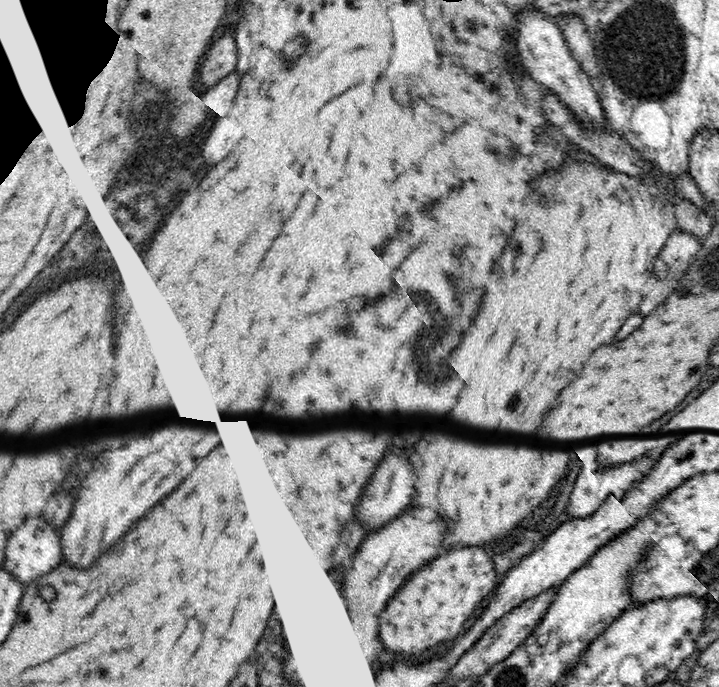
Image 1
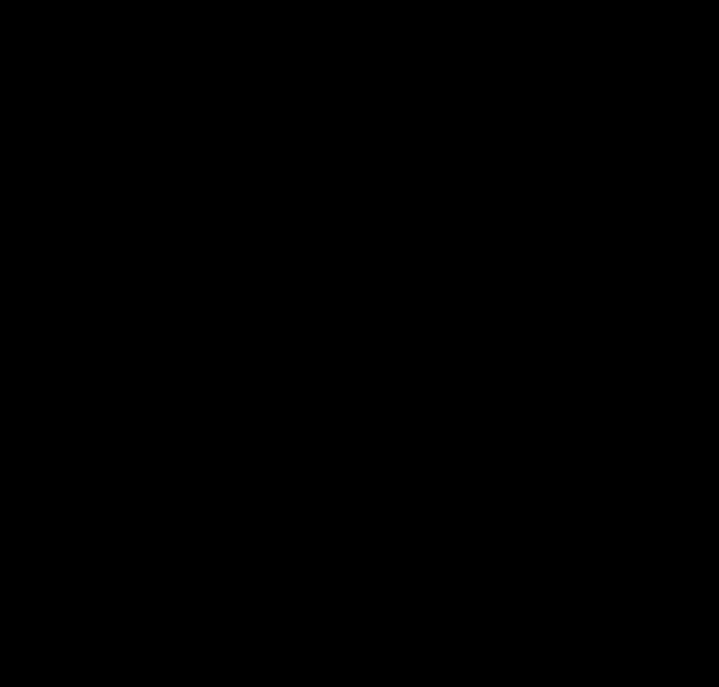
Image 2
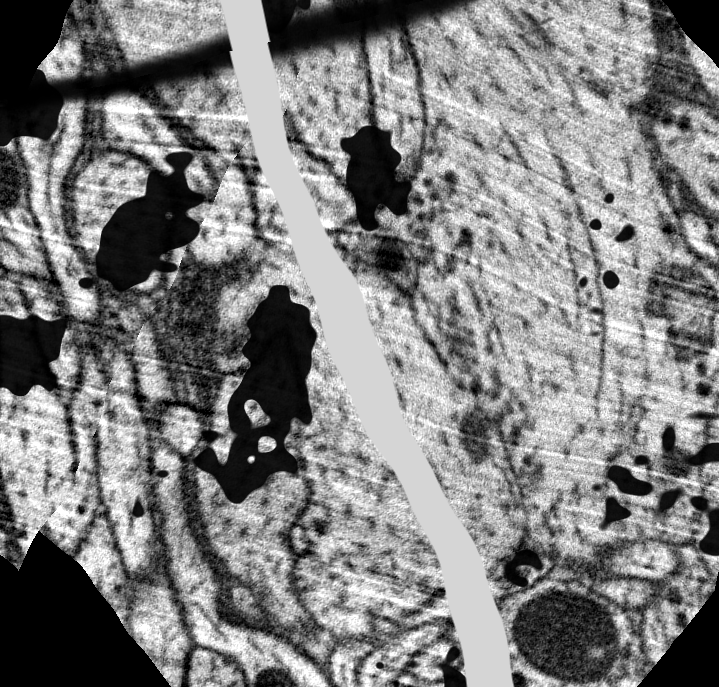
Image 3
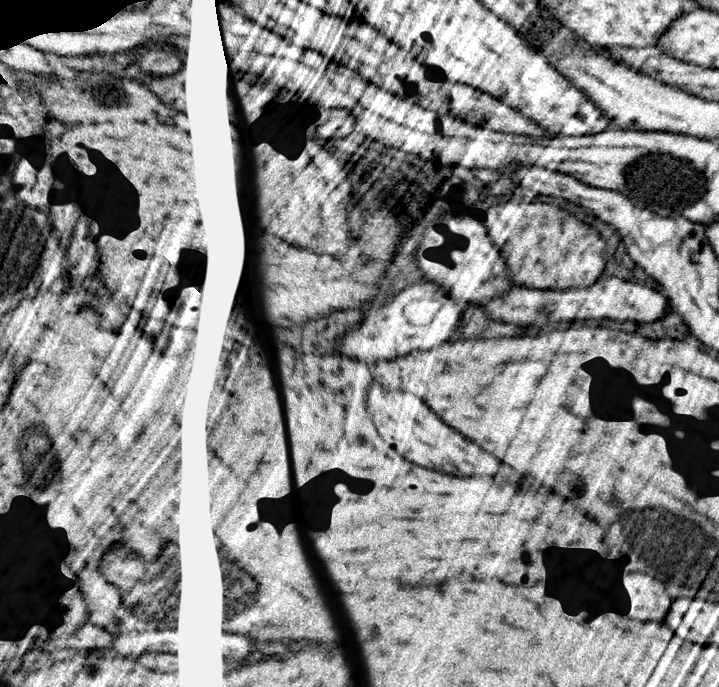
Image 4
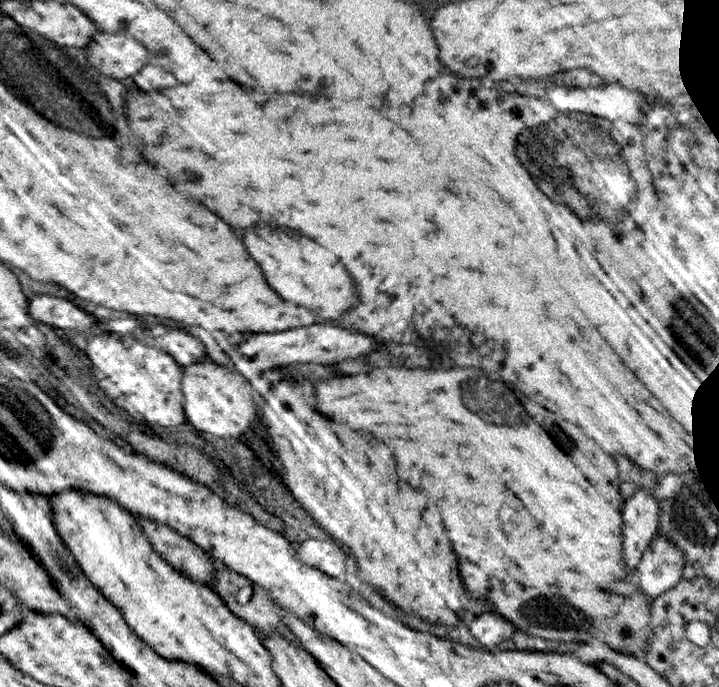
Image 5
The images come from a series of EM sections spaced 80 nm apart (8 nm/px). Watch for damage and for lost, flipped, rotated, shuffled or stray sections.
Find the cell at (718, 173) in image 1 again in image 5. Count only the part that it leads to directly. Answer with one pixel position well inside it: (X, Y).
(662, 565)

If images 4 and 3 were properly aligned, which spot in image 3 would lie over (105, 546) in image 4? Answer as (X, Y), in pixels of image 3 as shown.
(682, 368)

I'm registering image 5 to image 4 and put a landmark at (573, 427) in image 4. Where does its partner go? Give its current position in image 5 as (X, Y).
(148, 232)

